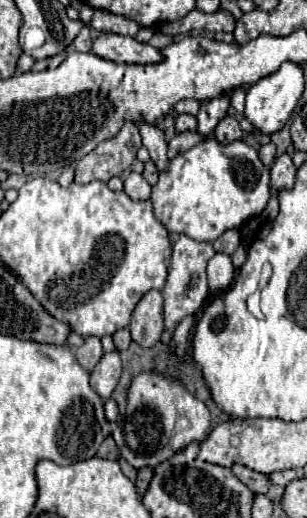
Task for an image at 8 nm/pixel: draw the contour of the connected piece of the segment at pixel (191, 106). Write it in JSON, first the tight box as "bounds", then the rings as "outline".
{"bounds":[173,101,201,117],"outline":[[[181,101],[181,105],[175,105],[175,111],[173,113],[189,113],[189,115],[193,115],[193,117],[197,117],[197,113],[199,113],[199,109],[201,109],[201,103],[199,101]]]}

